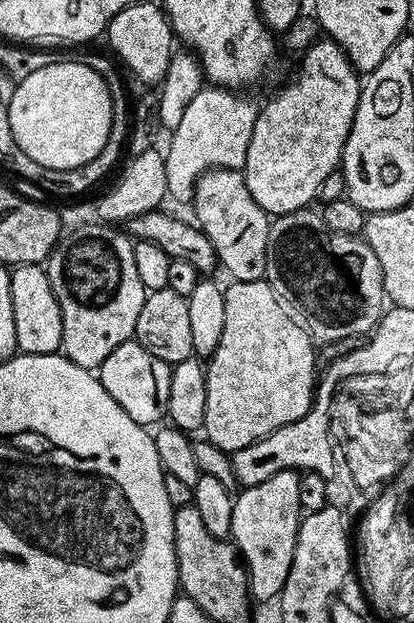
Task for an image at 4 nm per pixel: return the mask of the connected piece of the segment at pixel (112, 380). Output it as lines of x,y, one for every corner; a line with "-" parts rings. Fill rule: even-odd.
130,340
119,344
107,360
99,368
99,377
103,388
141,426
152,427
152,422
160,423
166,417
167,395
171,389
170,363
159,360
159,356
151,356
147,348
143,348
136,340
-
160,418
162,418
160,420

